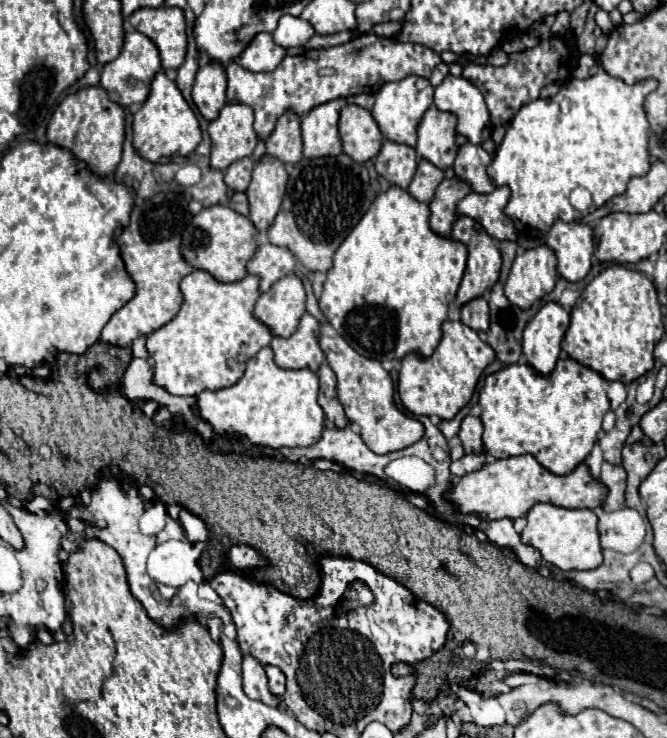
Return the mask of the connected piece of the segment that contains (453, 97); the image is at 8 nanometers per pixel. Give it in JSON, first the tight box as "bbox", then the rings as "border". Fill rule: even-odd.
{"bbox":[434,74,490,144],"border":[[[448,74],[440,86],[436,86],[434,94],[434,106],[438,110],[448,110],[458,116],[458,134],[466,136],[472,144],[480,144],[484,138],[490,136],[490,118],[488,118],[488,108],[484,102],[484,96],[472,82],[468,82],[462,76],[452,76]]]}

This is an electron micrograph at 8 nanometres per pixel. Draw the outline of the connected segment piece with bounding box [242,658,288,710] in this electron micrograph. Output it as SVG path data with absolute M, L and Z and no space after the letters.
M244 658L242 678L244 678L244 692L246 692L248 698L260 700L260 702L264 702L268 706L274 706L278 710L288 710L286 704L284 704L284 700L282 700L282 696L276 696L276 694L270 692L264 666L258 660Z

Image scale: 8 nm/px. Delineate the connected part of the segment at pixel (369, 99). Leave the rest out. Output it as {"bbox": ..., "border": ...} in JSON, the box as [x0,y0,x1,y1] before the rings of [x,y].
{"bbox":[347,93,375,110],"border":[[[360,93],[356,96],[348,97],[347,102],[348,104],[356,104],[370,110],[374,105],[375,98],[372,94]]]}

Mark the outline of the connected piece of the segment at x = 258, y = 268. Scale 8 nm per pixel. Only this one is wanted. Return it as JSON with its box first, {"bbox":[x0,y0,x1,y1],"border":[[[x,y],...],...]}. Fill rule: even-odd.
{"bbox":[248,244,296,292],"border":[[[264,244],[256,250],[254,258],[248,262],[248,272],[262,278],[260,292],[268,292],[274,282],[284,278],[284,274],[292,272],[296,266],[296,256],[282,246]]]}

